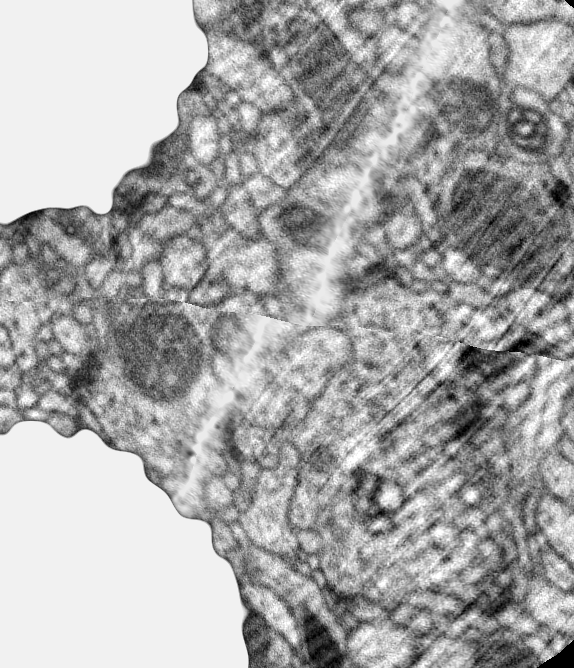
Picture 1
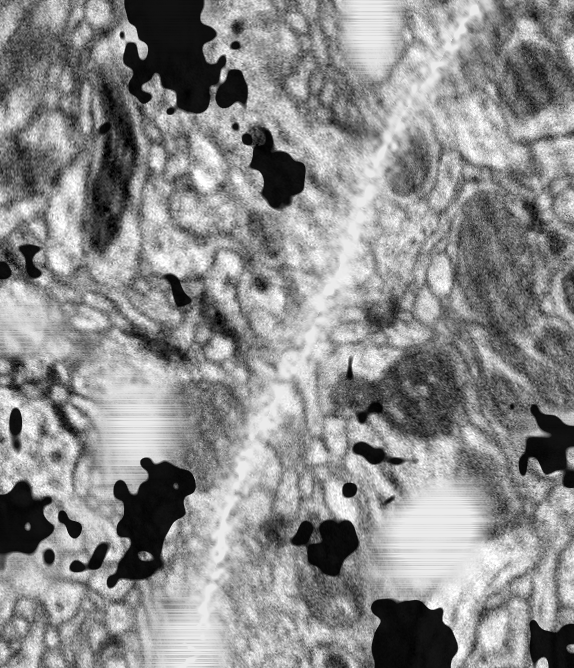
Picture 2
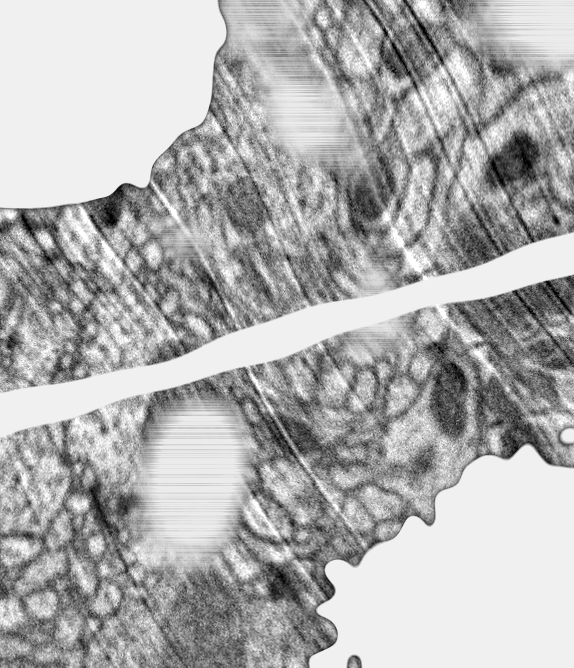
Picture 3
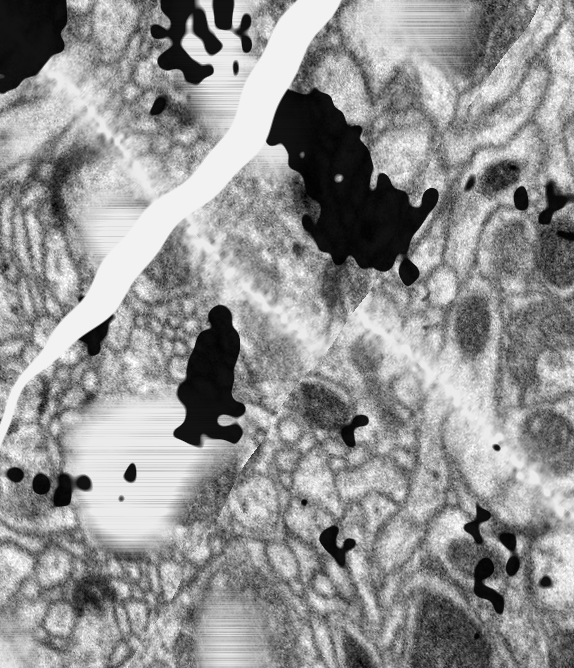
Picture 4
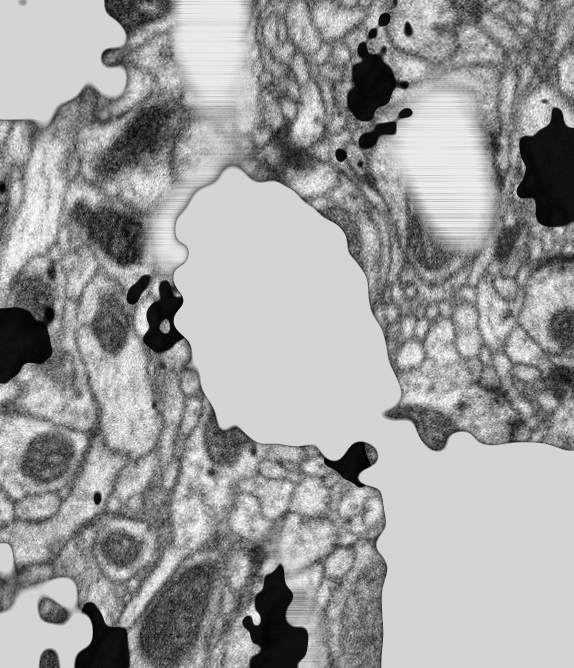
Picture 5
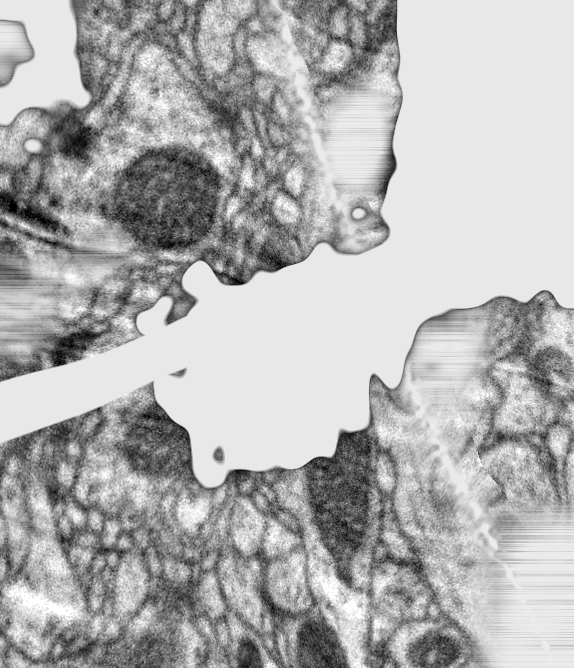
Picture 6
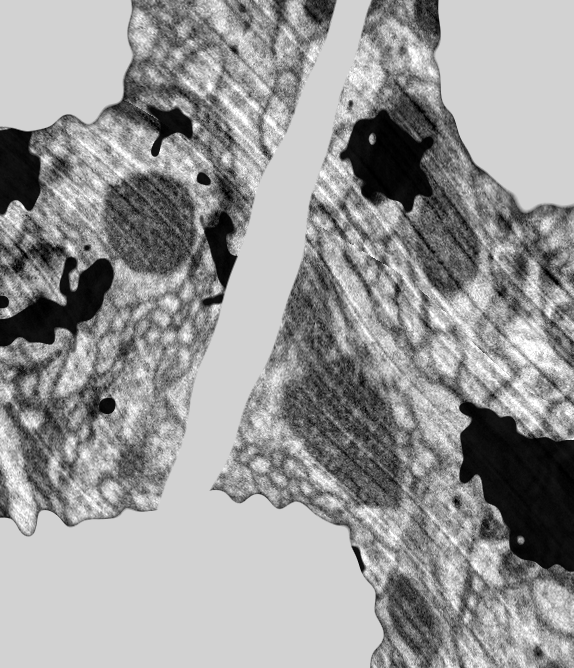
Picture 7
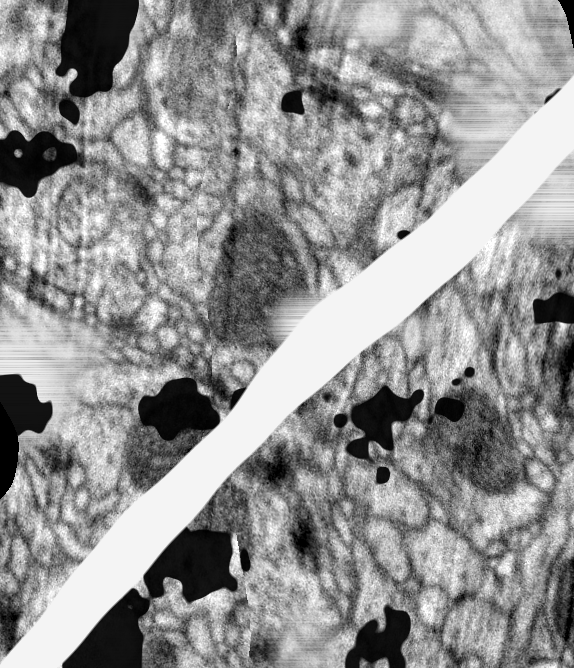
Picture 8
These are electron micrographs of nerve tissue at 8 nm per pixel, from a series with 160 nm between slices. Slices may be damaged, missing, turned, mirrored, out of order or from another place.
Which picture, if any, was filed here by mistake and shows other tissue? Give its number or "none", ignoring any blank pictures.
none

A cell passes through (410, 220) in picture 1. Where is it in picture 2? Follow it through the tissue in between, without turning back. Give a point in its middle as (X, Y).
(402, 335)

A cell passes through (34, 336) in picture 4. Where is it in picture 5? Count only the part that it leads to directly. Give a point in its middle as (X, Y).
(522, 350)

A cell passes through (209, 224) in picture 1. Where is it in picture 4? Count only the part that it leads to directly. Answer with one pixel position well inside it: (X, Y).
(312, 481)

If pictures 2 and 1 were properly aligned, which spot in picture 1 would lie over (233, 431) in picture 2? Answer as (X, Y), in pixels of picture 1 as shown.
(161, 324)

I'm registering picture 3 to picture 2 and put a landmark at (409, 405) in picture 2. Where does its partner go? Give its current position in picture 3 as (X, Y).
(429, 455)

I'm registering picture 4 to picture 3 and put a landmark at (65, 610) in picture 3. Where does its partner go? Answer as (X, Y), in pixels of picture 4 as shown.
(90, 623)

